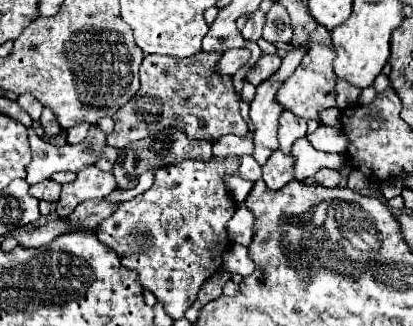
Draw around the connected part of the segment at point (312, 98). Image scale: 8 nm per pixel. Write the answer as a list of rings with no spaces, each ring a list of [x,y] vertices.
[[[310,46],[306,56],[302,58],[300,66],[294,70],[294,74],[280,86],[276,100],[286,108],[292,110],[296,116],[304,120],[316,120],[320,122],[320,112],[328,108],[336,108],[336,76],[332,62],[336,58],[334,46]]]

